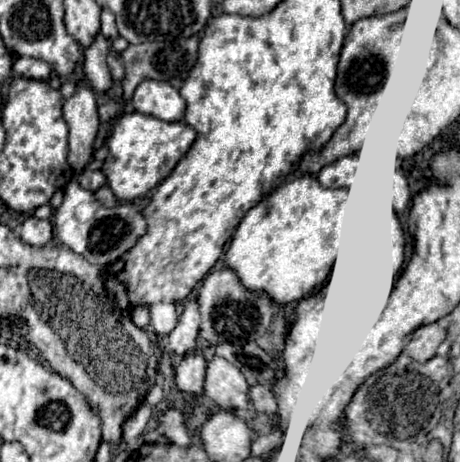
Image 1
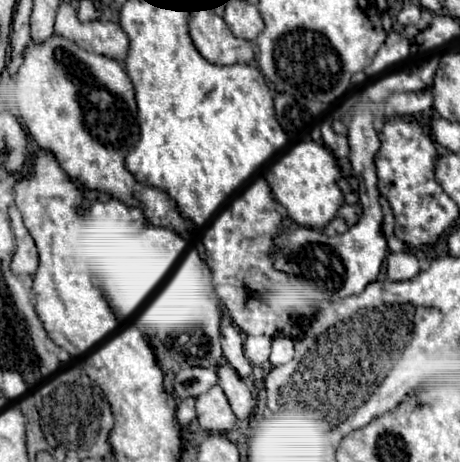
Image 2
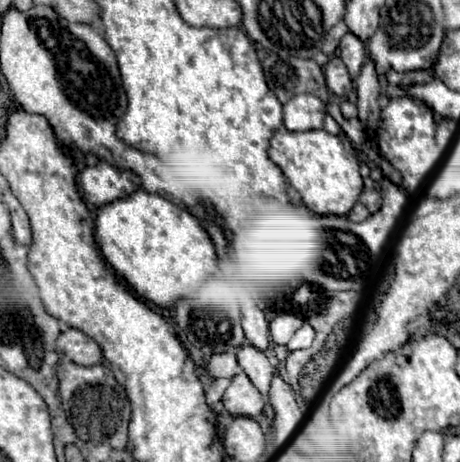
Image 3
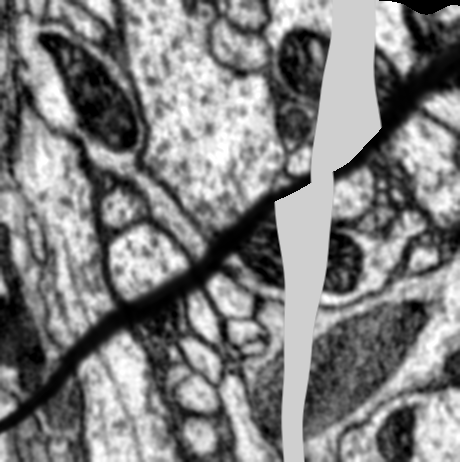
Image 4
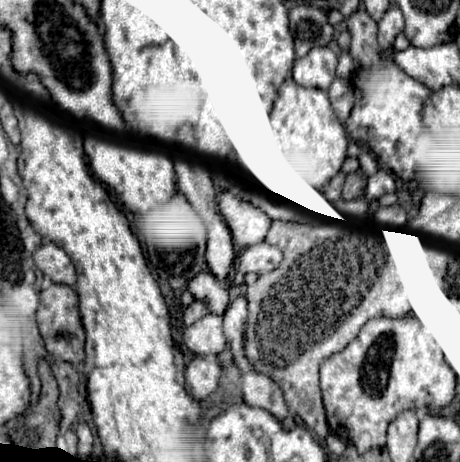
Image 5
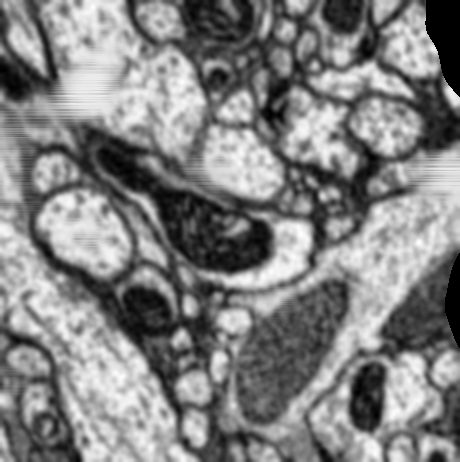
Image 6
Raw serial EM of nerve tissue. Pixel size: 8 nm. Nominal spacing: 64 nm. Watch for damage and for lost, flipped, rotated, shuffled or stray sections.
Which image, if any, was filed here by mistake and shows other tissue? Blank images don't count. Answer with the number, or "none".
none

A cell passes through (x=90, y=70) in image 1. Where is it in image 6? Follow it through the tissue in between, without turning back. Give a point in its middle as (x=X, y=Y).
(x=286, y=31)

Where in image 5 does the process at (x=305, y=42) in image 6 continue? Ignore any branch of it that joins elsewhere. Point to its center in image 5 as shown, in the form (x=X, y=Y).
(x=393, y=21)

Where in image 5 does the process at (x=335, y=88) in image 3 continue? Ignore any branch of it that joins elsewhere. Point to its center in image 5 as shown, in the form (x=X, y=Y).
(x=365, y=52)

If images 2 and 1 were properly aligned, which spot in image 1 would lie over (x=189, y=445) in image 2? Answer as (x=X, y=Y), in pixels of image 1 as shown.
(x=257, y=423)

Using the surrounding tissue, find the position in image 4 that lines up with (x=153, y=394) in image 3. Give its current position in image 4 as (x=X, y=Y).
(x=108, y=389)

